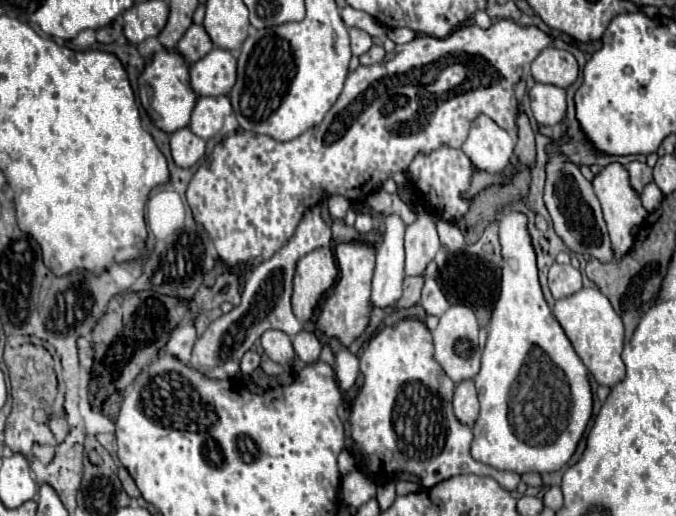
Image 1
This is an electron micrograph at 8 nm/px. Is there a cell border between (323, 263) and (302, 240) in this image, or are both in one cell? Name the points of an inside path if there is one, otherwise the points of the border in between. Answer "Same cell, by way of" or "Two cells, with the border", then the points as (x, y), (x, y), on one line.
Two cells, with the border (304, 322), (296, 318), (291, 305), (296, 266), (306, 254), (311, 254), (314, 250), (322, 249), (323, 247), (334, 246)

